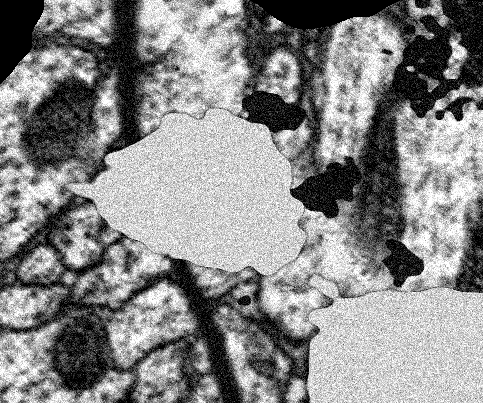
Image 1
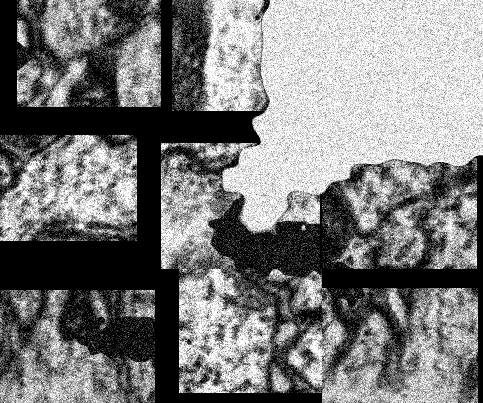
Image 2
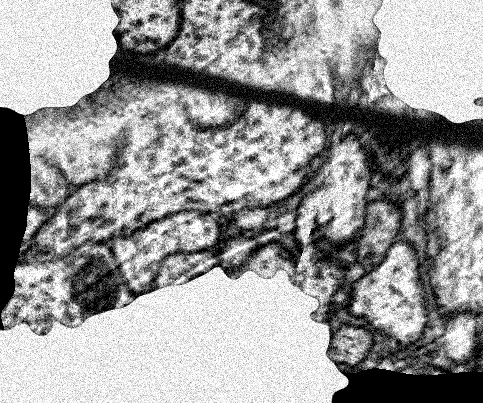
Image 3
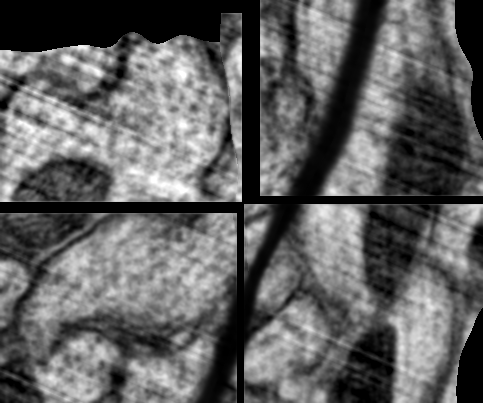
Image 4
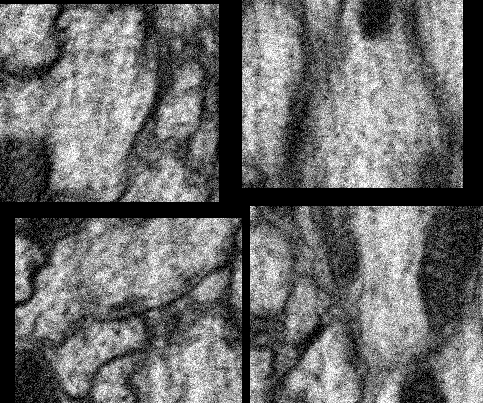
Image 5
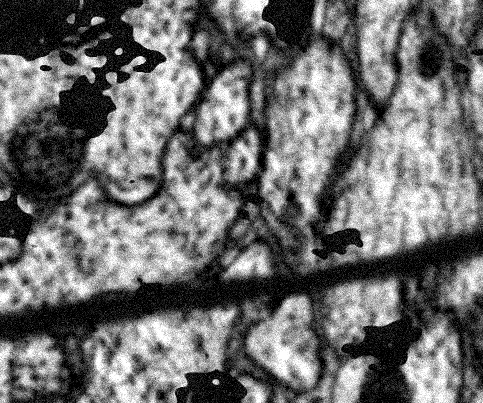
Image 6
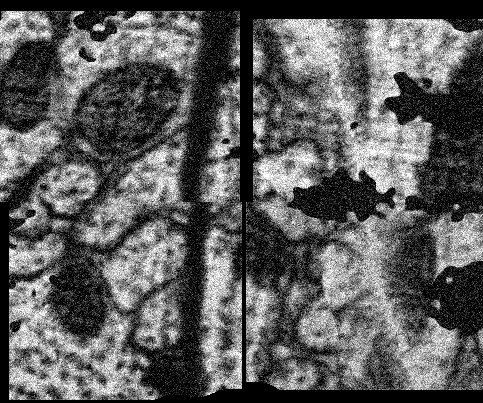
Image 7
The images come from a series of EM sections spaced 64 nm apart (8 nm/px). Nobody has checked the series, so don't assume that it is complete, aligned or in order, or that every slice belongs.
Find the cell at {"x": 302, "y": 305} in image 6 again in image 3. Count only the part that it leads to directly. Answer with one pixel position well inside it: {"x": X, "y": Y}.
{"x": 392, "y": 299}

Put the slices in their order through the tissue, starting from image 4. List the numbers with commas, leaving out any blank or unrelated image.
4, 7, 1, 2, 5, 6, 3

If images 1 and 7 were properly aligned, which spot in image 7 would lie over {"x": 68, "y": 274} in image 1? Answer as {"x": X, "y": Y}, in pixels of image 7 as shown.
{"x": 55, "y": 221}

